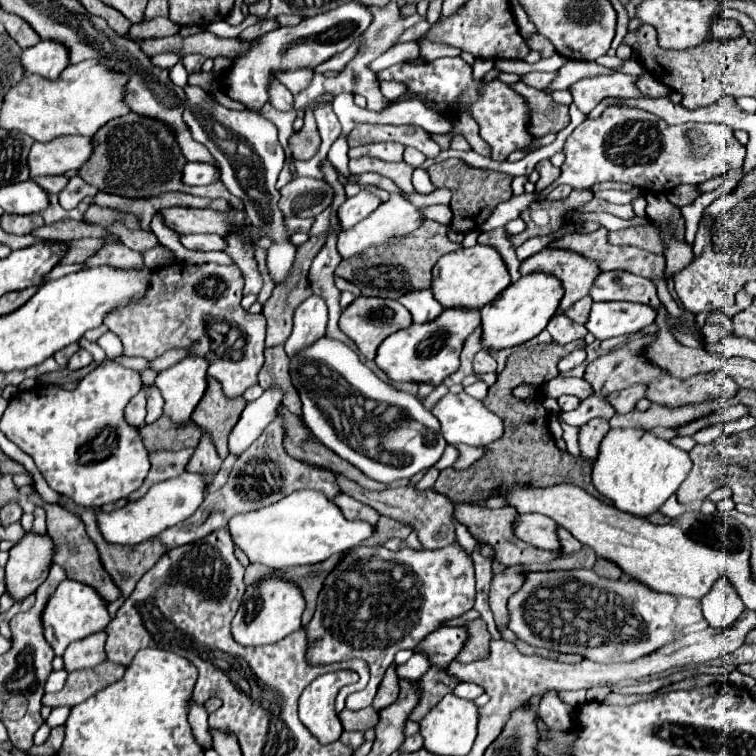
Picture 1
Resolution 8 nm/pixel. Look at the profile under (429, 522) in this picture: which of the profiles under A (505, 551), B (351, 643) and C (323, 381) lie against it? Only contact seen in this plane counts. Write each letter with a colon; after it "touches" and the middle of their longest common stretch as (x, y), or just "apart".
A: touches (452, 514)
B: touches (439, 548)
C: touches (397, 483)

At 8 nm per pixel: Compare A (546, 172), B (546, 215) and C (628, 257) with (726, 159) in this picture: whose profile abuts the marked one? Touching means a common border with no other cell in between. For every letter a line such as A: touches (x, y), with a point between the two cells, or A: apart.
A: touches (556, 178)
B: touches (582, 190)
C: apart

